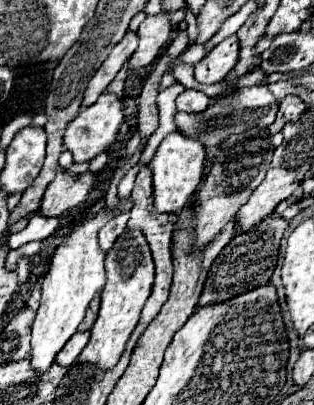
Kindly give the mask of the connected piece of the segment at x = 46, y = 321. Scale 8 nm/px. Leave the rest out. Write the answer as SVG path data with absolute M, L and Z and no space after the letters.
M120 200L114 210L100 210L94 218L88 218L84 224L72 230L72 234L56 248L50 270L42 284L42 302L36 312L36 320L32 324L32 350L30 350L30 366L38 376L44 376L52 366L60 348L70 340L76 332L78 324L82 322L86 308L94 294L102 290L104 278L104 252L98 248L98 230L110 220L114 212L130 210L132 202Z

